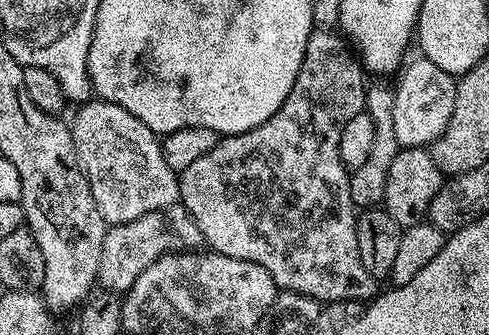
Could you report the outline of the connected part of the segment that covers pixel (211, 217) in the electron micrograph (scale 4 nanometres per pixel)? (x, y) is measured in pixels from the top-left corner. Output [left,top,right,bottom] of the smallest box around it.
[178,29,378,304]

